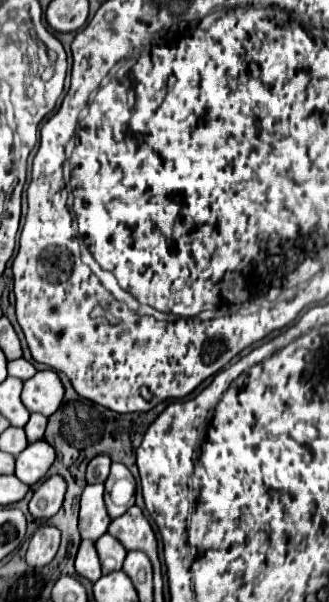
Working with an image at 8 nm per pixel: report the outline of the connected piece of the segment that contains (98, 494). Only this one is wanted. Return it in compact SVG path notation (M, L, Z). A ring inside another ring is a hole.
M87 485L83 491L79 511L79 531L83 539L97 541L101 535L107 533L111 517L105 511L103 491L103 485Z

